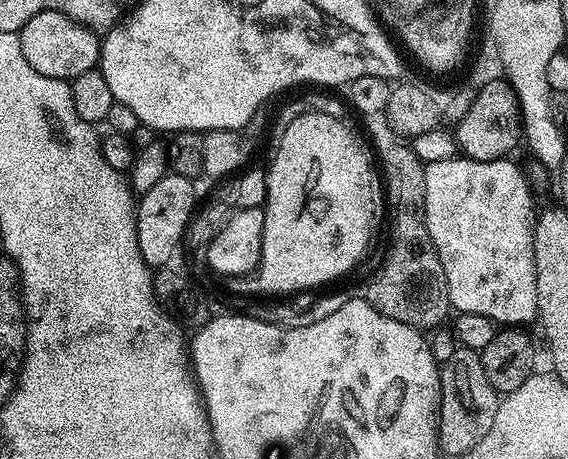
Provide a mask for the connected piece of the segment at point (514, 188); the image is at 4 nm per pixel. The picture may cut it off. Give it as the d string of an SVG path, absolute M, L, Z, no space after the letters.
M463 155L430 162L424 166L426 195L424 222L446 271L448 304L457 314L473 313L490 319L497 327L528 327L537 320L538 294L535 290L533 190L525 170L512 159L475 161Z

